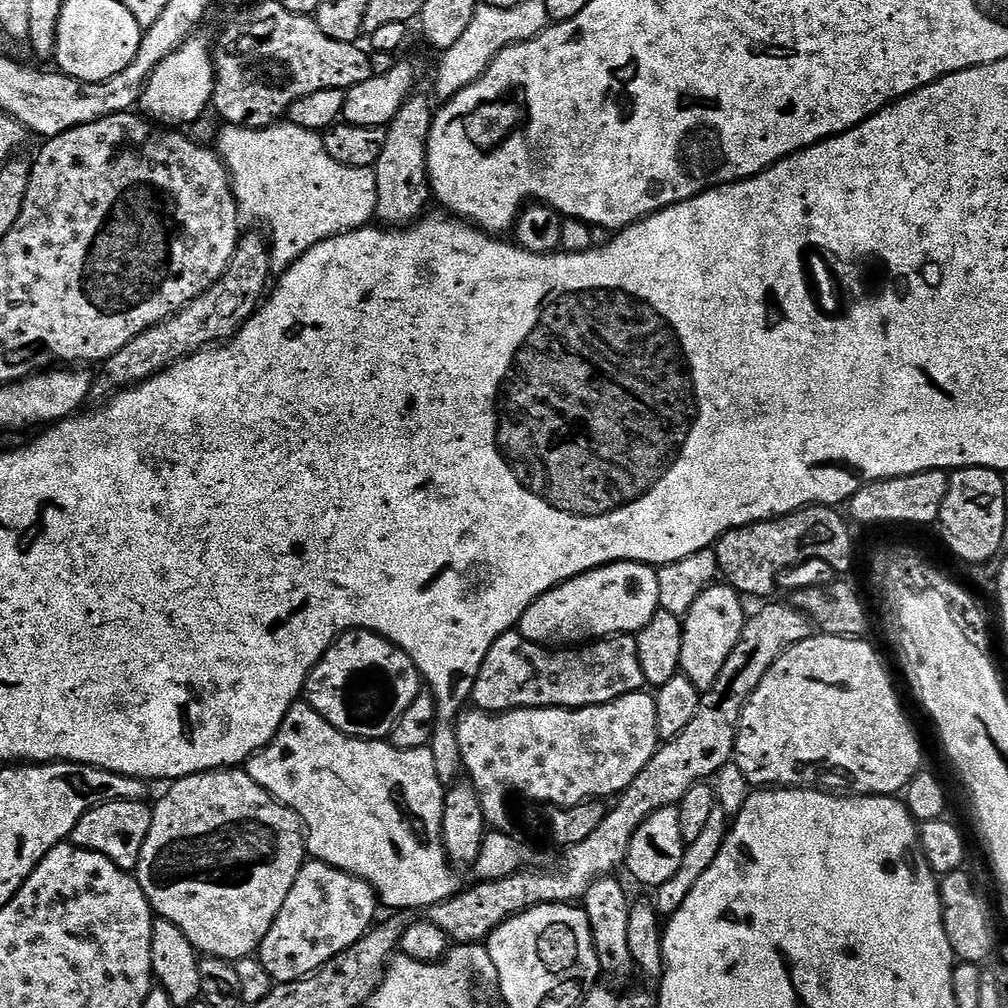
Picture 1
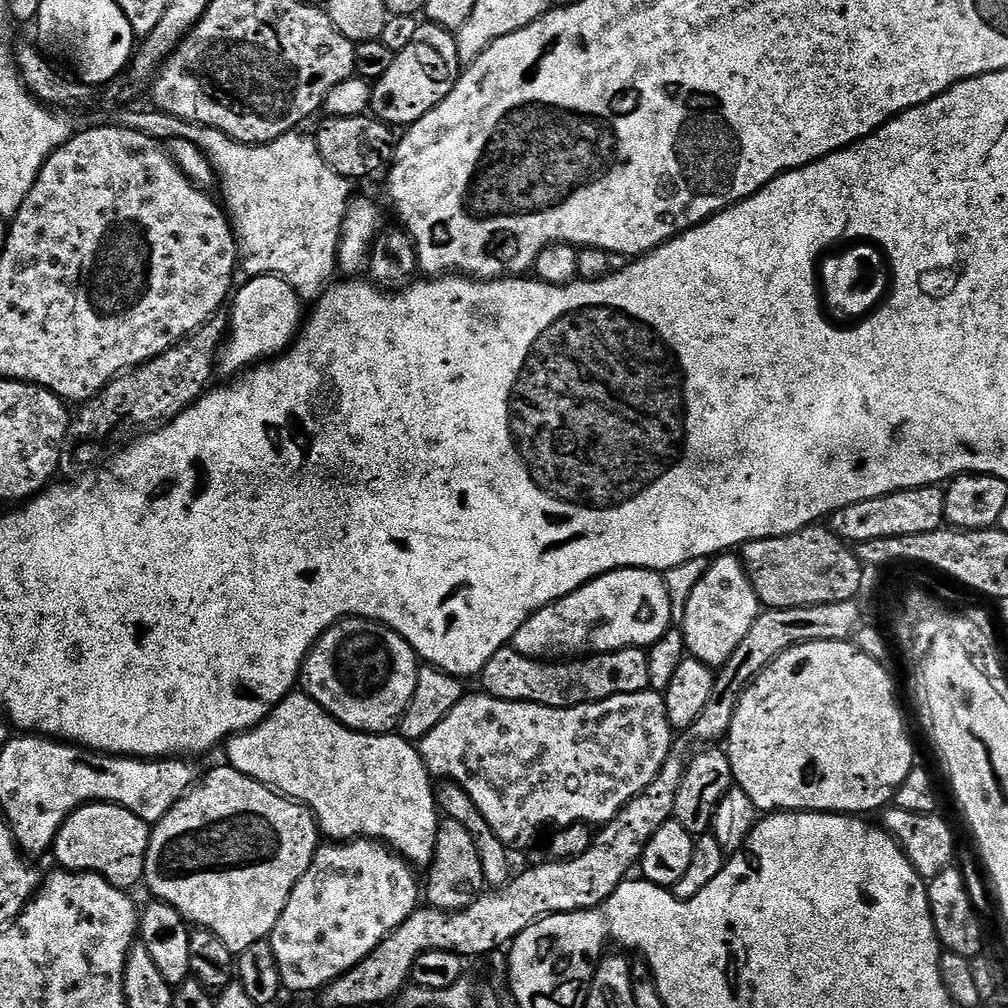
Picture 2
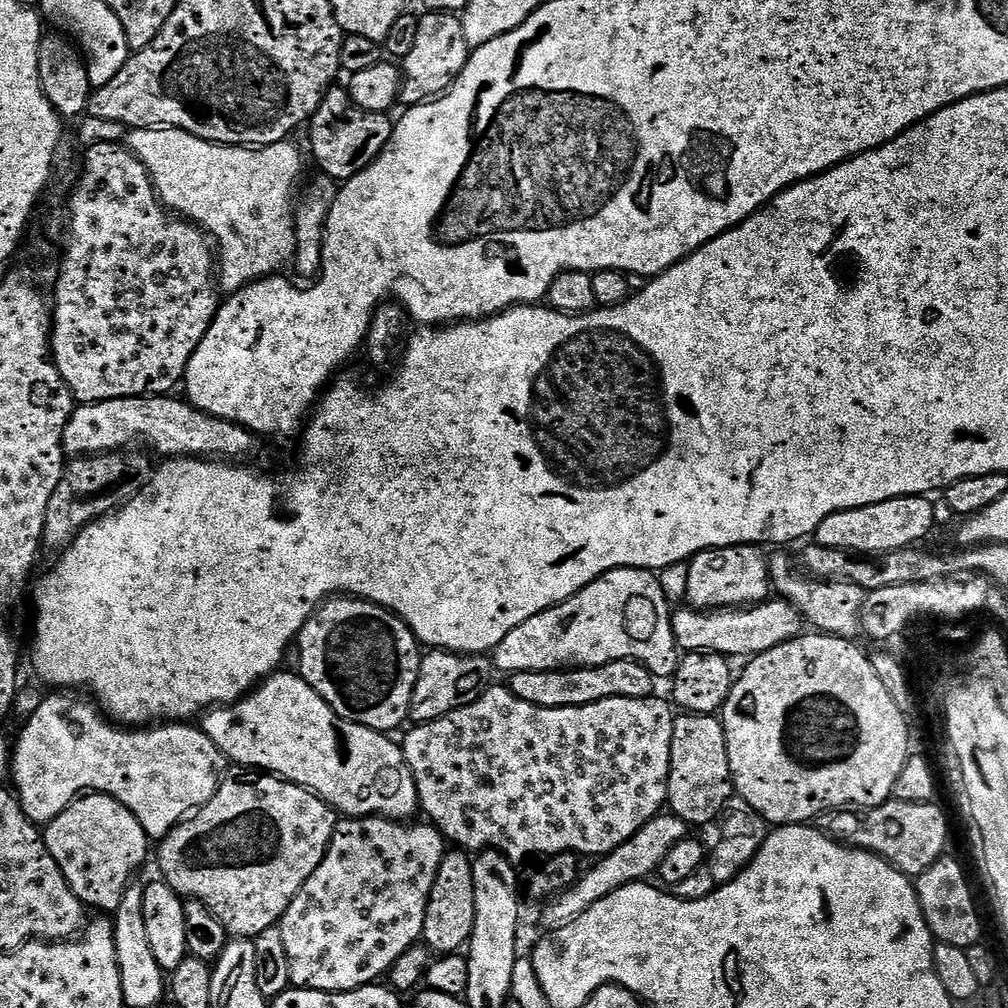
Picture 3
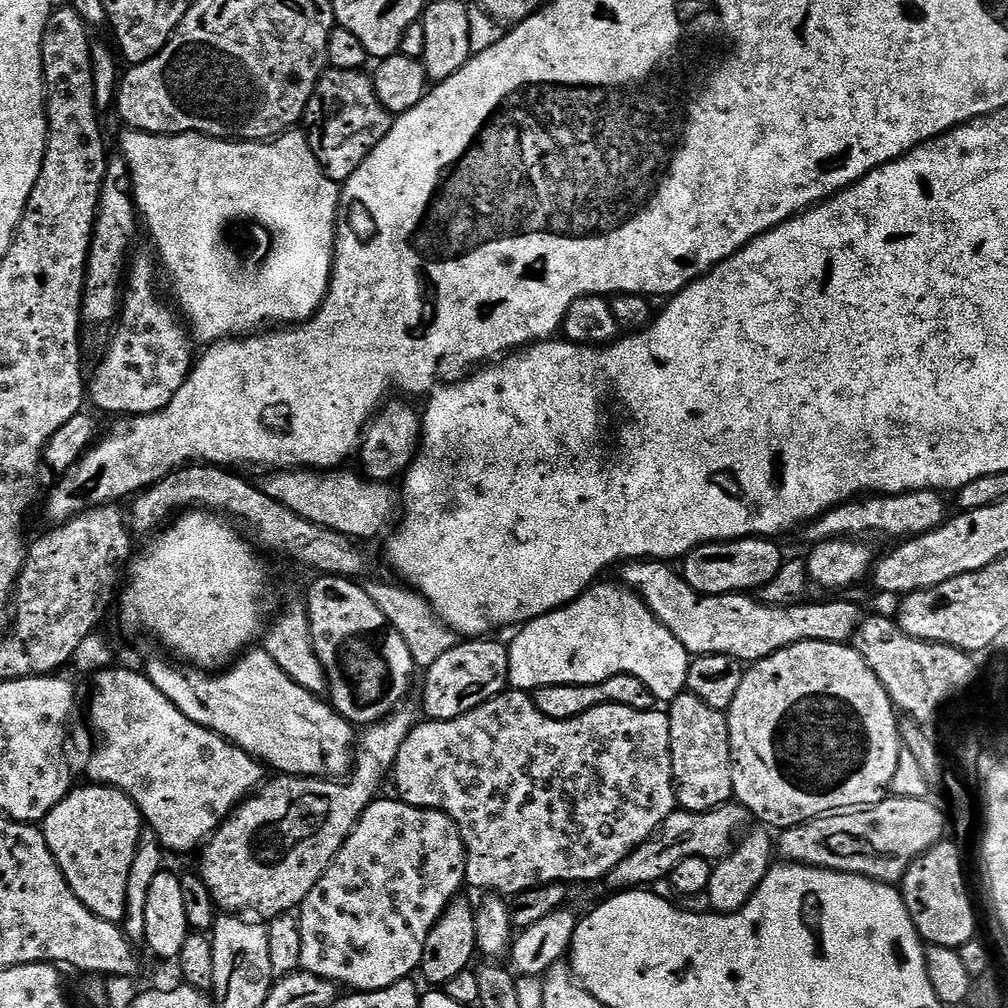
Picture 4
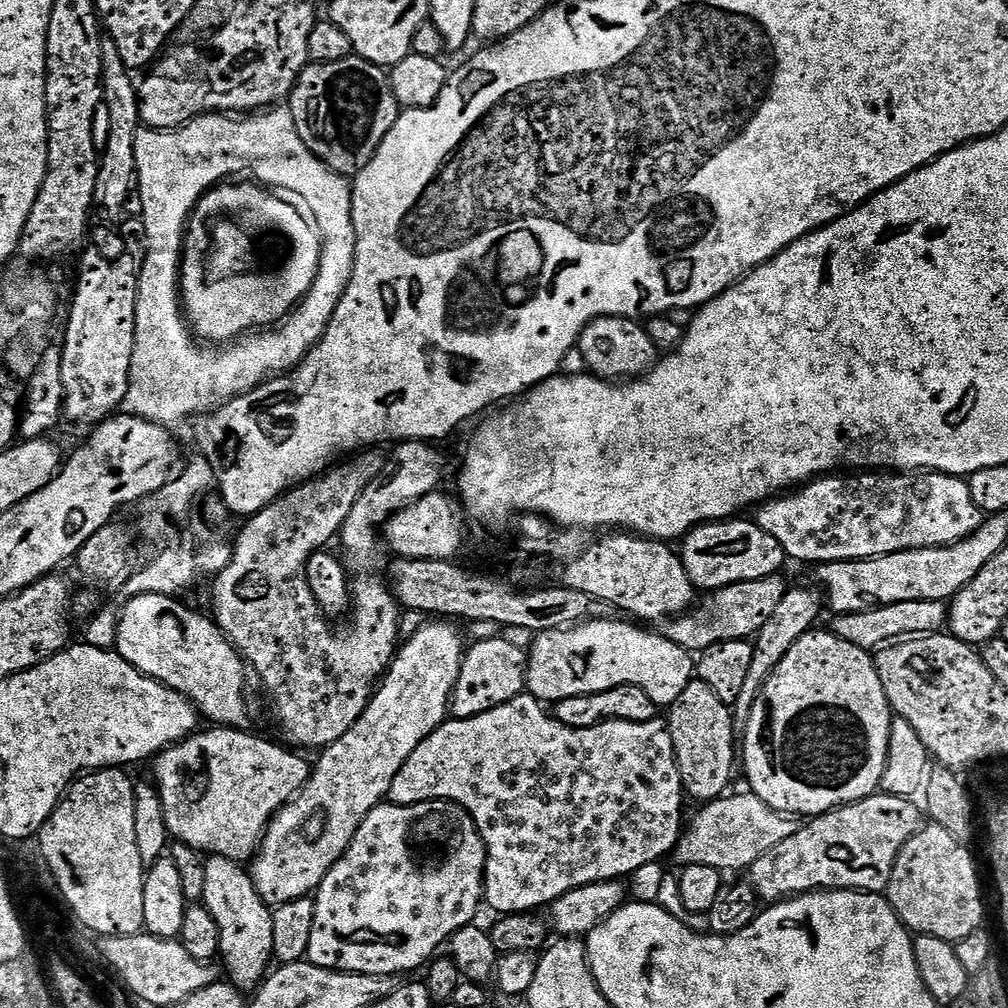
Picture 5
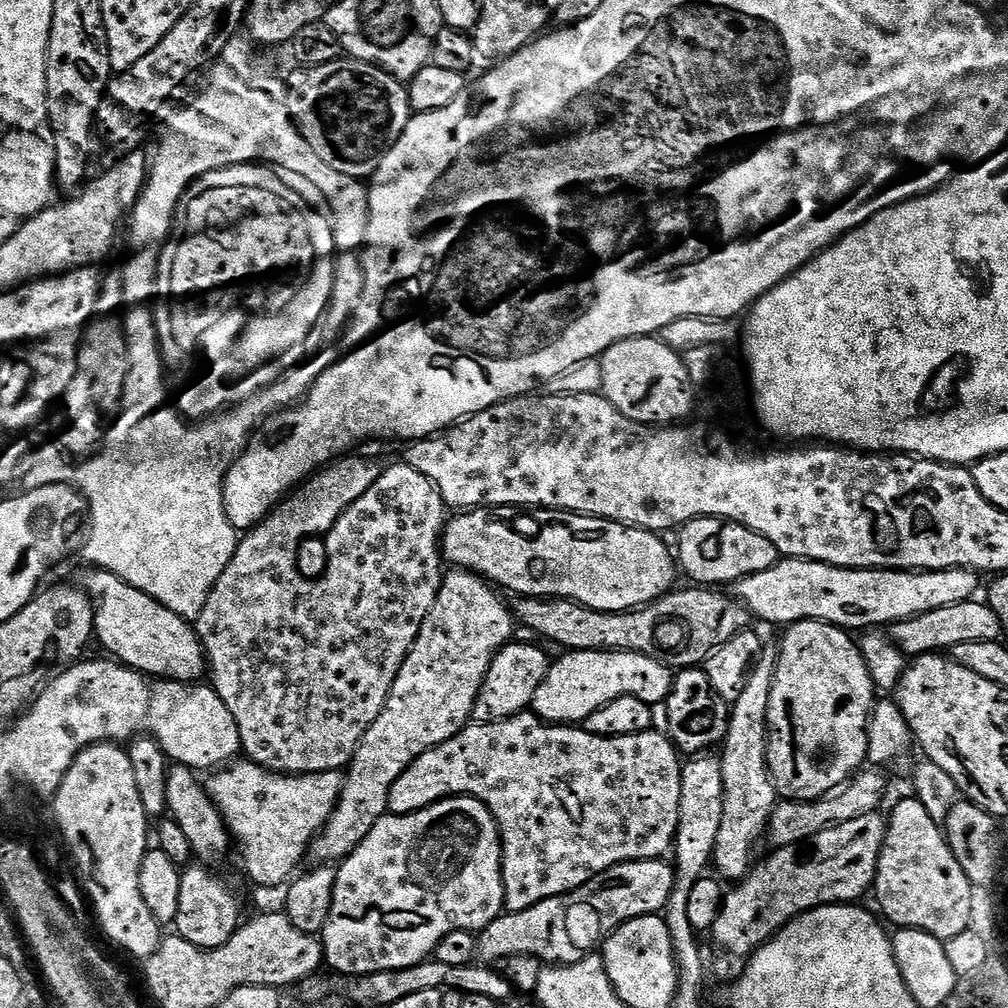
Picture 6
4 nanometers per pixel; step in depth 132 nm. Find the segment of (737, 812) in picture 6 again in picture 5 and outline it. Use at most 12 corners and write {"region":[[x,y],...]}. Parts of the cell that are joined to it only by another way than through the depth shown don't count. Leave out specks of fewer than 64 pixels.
{"region":[[789,587],[751,641],[750,674],[734,705],[737,725],[778,662],[826,608],[825,593]]}

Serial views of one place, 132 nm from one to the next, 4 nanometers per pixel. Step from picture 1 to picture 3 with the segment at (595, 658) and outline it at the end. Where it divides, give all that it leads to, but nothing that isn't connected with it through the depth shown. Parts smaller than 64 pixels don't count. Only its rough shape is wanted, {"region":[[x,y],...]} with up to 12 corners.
{"region":[[637,660],[513,672],[512,693],[543,708],[645,700],[657,681]]}

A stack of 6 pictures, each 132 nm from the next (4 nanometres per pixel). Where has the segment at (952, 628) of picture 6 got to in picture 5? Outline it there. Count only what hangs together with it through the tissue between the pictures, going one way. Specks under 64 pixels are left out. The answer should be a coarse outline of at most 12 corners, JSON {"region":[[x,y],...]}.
{"region":[[942,600],[894,602],[831,618],[838,638],[872,654],[939,633]]}

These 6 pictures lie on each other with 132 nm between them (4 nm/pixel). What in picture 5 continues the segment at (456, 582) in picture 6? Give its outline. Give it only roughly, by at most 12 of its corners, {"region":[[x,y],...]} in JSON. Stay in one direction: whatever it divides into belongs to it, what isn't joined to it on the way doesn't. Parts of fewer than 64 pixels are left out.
{"region":[[436,618],[319,753],[250,861],[305,899],[450,716],[466,643]]}

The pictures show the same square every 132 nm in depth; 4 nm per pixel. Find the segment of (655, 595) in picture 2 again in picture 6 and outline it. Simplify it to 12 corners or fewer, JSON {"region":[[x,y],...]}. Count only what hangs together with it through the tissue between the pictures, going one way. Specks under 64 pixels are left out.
{"region":[[568,650],[530,708],[575,725],[619,696],[663,705],[674,672],[642,652]]}

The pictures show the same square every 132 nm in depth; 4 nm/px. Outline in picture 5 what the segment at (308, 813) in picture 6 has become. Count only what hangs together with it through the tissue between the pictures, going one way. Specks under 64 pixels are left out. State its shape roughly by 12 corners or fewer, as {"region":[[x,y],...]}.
{"region":[[227,726],[155,757],[168,834],[248,862],[310,764]]}

